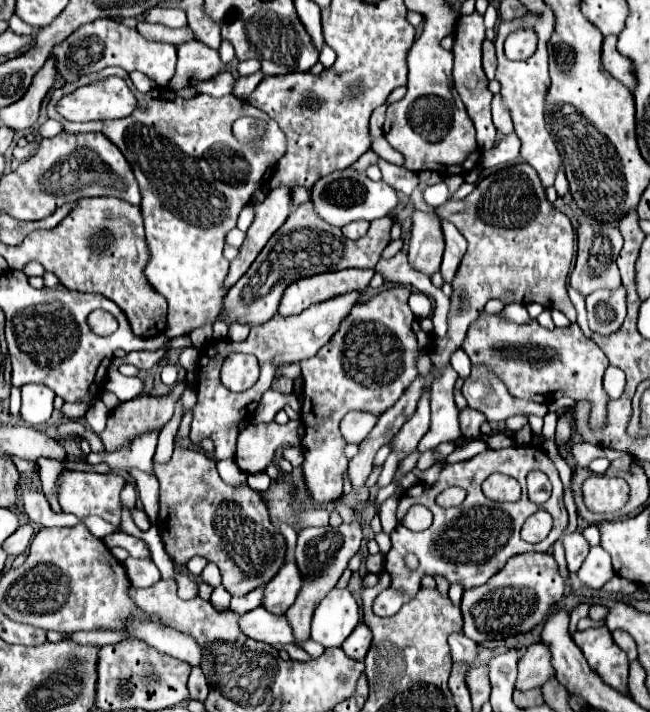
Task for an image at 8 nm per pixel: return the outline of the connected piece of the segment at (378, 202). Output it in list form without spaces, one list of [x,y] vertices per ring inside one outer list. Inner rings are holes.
[[[343,169],[319,179],[319,183],[313,185],[313,203],[321,219],[325,219],[335,227],[343,227],[353,219],[373,221],[389,215],[397,207],[399,195],[397,195],[397,189],[387,185],[385,181],[371,181],[365,173]]]

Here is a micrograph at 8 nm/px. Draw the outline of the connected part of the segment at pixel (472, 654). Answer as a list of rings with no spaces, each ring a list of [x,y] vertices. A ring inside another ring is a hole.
[[[463,633],[451,635],[449,645],[451,645],[453,663],[459,663],[459,665],[473,665],[473,661],[477,659],[479,645],[477,645],[475,641],[471,641],[469,637],[465,637]]]

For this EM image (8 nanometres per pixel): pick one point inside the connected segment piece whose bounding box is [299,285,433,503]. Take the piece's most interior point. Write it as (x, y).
(372, 359)

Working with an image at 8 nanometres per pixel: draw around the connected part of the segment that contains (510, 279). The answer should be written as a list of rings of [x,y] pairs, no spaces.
[[[527,163],[507,165],[485,179],[481,179],[473,193],[467,195],[461,201],[447,201],[443,207],[437,207],[439,217],[451,221],[459,233],[467,239],[469,247],[459,263],[459,269],[451,281],[453,295],[451,295],[451,307],[447,313],[449,331],[445,339],[435,339],[431,361],[433,365],[441,367],[449,363],[449,355],[461,347],[465,333],[469,325],[483,313],[483,307],[489,299],[499,299],[505,305],[507,303],[539,303],[545,309],[557,309],[561,311],[569,321],[575,321],[577,313],[575,307],[567,295],[567,275],[571,269],[573,255],[577,251],[575,243],[575,229],[567,215],[557,211],[545,197],[545,189],[539,183],[539,175],[535,175],[535,169]]]

